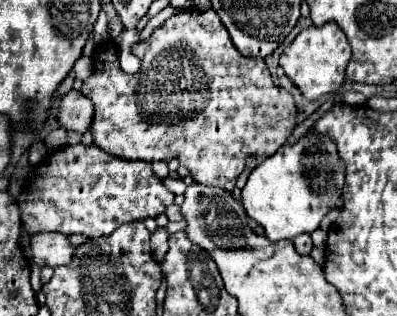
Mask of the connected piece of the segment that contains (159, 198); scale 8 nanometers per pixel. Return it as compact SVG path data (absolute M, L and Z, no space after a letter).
M82 143L74 147L64 147L48 155L38 169L34 183L30 187L30 193L20 195L18 203L22 209L22 223L24 229L32 235L38 231L58 231L62 235L72 235L72 233L82 233L86 237L100 237L100 235L110 235L114 229L118 229L124 223L146 219L146 217L156 217L164 213L168 205L172 205L174 193L170 193L162 181L152 173L150 163L146 161L128 161L120 159L114 155L108 155L106 151L98 149L96 145L84 147Z

